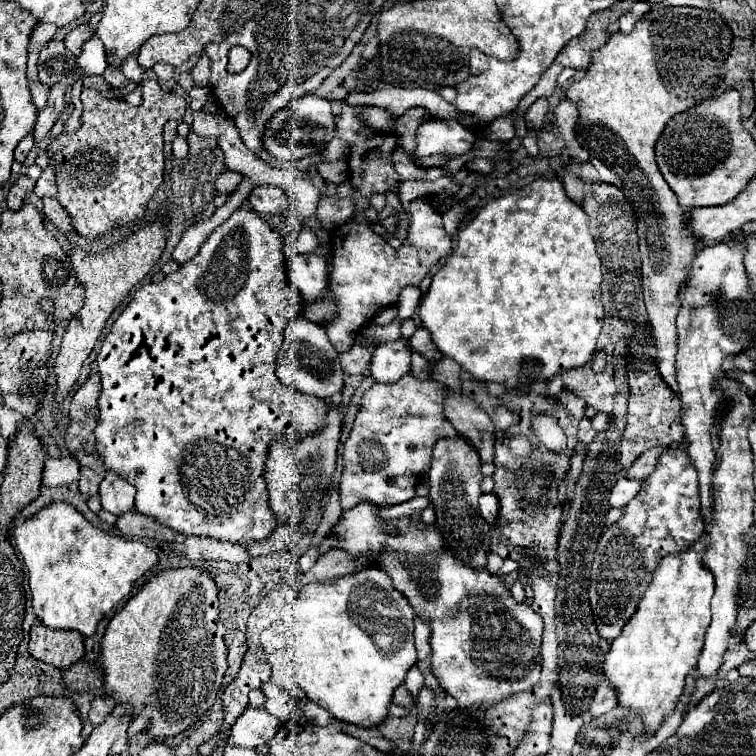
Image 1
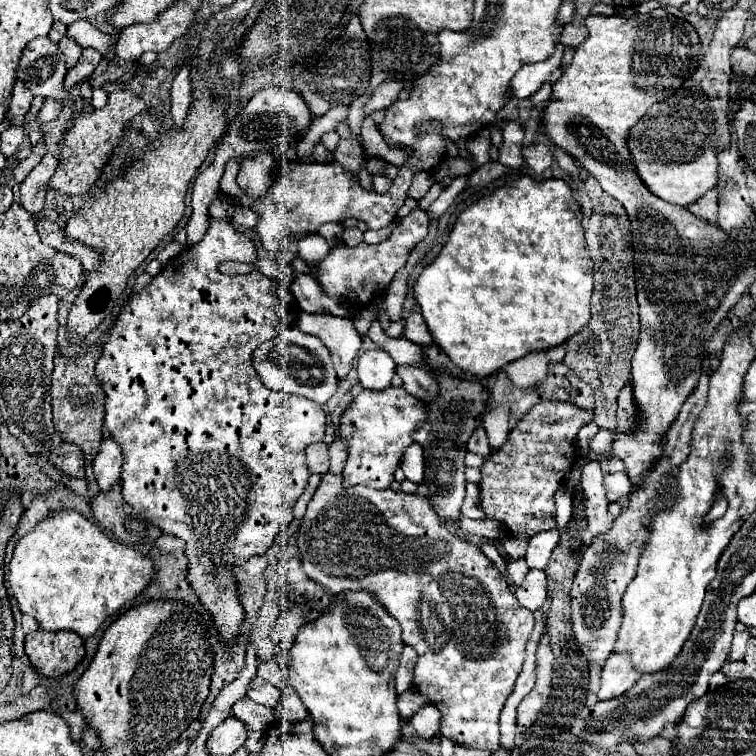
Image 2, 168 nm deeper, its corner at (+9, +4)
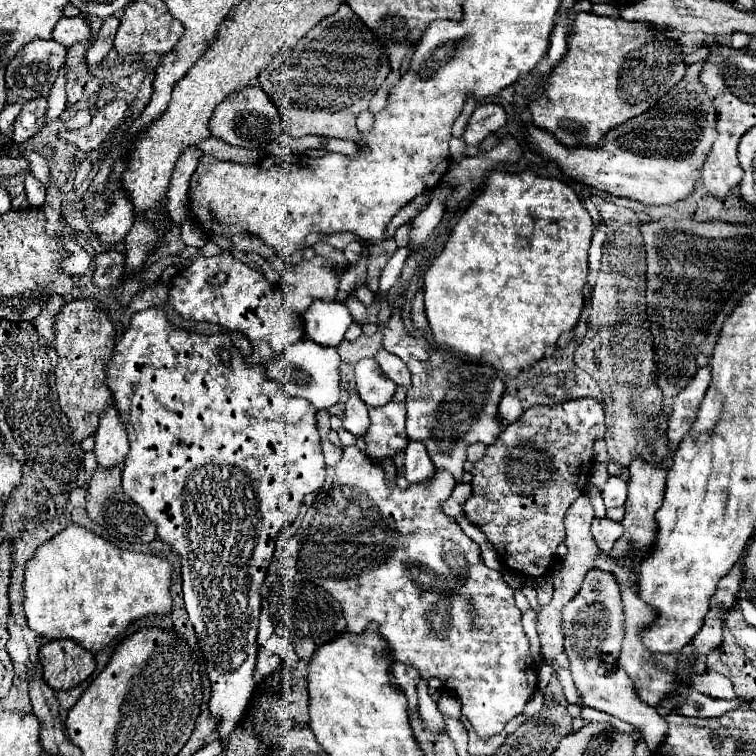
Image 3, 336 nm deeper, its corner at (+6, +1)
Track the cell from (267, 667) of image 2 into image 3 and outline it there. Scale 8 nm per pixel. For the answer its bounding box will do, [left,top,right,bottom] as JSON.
[256,649,280,683]

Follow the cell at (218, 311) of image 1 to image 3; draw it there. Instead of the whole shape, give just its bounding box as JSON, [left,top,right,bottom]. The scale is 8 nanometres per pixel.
[108,239,324,747]

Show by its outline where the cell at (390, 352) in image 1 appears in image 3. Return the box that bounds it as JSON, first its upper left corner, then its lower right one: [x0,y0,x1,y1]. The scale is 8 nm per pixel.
[354,359,396,407]

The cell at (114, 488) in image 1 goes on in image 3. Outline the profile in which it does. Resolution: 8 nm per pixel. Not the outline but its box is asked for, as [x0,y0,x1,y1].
[94,405,128,467]

